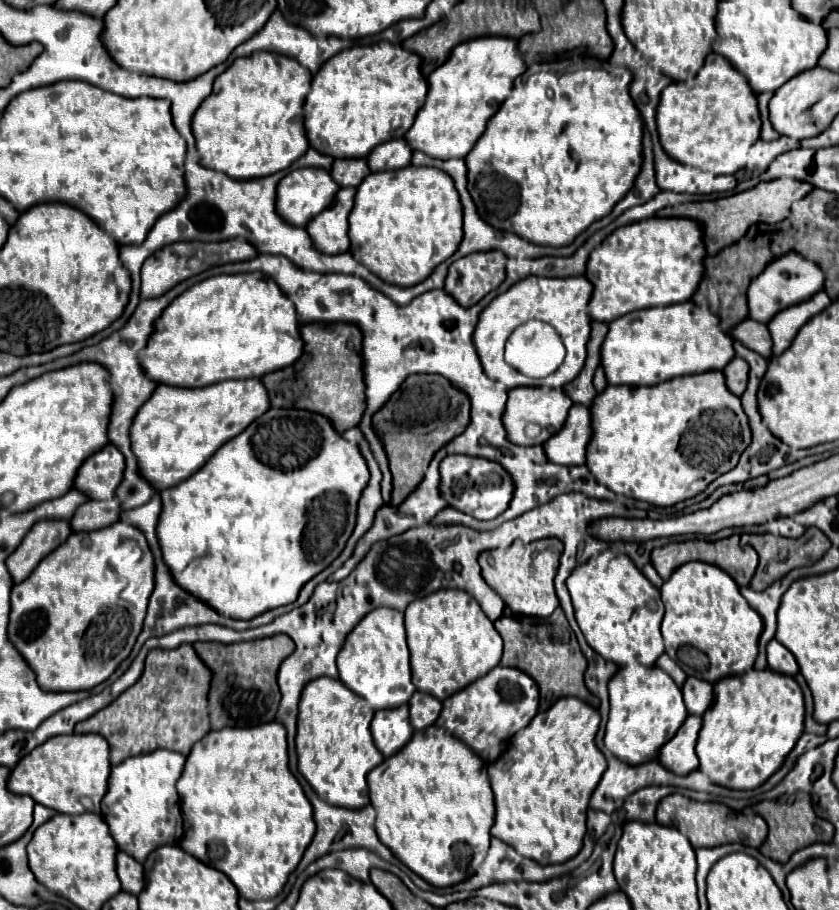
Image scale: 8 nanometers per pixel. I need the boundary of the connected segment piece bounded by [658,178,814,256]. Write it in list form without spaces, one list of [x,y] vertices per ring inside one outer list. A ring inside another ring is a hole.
[[[778,178],[778,180],[770,180],[770,182],[760,182],[758,186],[746,190],[746,192],[732,194],[726,198],[668,206],[668,208],[662,208],[658,212],[658,216],[666,216],[666,218],[684,216],[684,218],[694,218],[694,220],[702,222],[704,232],[706,232],[706,252],[712,256],[712,254],[718,254],[722,248],[738,242],[752,224],[782,222],[790,214],[790,206],[794,204],[794,200],[800,200],[802,196],[806,196],[806,192],[812,192],[812,190],[814,190],[814,186],[808,182],[800,182],[796,178]],[[718,228],[720,228],[720,248],[718,248]]]

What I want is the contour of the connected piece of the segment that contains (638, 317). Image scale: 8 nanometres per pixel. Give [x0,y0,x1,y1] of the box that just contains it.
[602,300,734,386]

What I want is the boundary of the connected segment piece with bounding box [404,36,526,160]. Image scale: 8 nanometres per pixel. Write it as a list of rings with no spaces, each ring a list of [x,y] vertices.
[[[488,36],[458,44],[450,58],[430,74],[426,102],[404,138],[414,150],[422,150],[432,158],[464,158],[484,134],[492,114],[510,96],[514,80],[524,72],[526,64],[518,42],[512,38]]]

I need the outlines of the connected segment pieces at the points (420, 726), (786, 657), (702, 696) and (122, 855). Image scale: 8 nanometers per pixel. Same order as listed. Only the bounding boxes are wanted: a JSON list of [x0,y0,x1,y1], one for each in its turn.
[[410,692,442,730],[768,640,798,676],[682,676,712,716],[116,850,144,894]]

